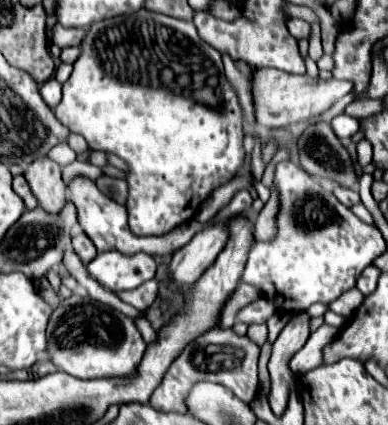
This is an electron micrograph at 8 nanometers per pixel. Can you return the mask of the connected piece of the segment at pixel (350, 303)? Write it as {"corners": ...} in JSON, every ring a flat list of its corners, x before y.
{"corners":[[353,287,353,289,345,291,339,299,335,299,329,307,331,307,331,311,335,311,335,313,341,315,341,317,349,317,349,315,361,305,363,299,365,299,365,297,361,295,361,291]]}

